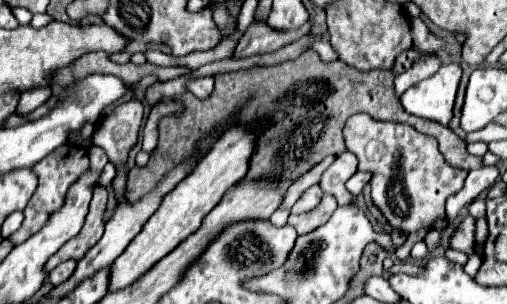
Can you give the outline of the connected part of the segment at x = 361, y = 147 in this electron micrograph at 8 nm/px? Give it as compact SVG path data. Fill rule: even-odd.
M349 118L343 128L343 138L347 150L357 156L359 170L369 170L373 174L369 182L373 204L383 212L383 216L389 220L393 228L407 234L431 224L435 218L443 218L445 200L463 186L463 180L467 176L465 170L453 168L445 162L445 158L437 148L437 140L399 122L381 122L375 118Z

